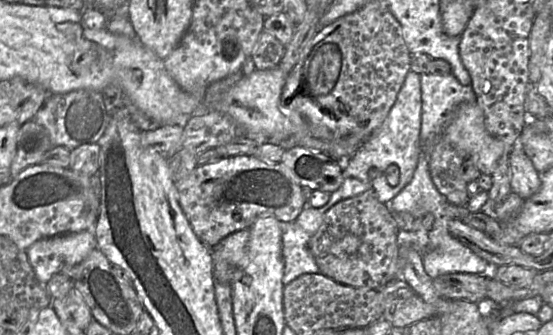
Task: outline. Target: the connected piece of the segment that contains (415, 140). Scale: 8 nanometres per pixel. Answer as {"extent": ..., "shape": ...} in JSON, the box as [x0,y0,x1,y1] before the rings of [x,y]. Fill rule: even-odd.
{"extent":[296,70,421,236],"shape":[[[410,70],[397,94],[396,100],[381,126],[365,141],[362,147],[349,161],[343,163],[343,183],[331,193],[328,202],[319,208],[306,205],[296,218],[296,222],[308,234],[313,236],[320,227],[325,213],[336,203],[360,195],[368,190],[375,192],[376,198],[389,202],[412,180],[421,154],[421,85],[420,74]],[[396,165],[399,168],[399,182],[391,186],[387,180],[387,168]]]}

